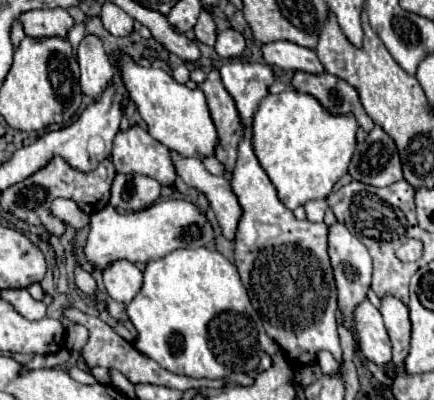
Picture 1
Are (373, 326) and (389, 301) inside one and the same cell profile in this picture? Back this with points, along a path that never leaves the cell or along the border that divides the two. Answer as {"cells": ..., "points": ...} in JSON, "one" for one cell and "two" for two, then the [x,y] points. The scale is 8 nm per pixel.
{"cells":"two","points":[[379,309],[380,314],[382,314],[386,330],[388,331],[392,343],[392,366]]}

